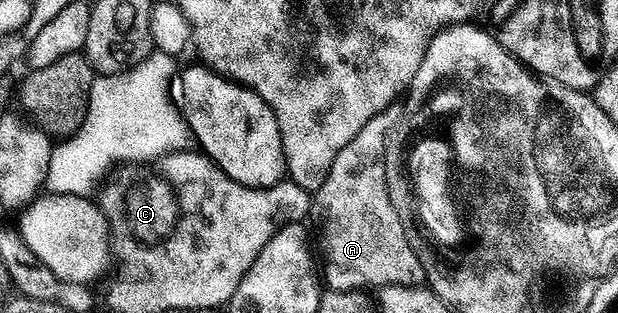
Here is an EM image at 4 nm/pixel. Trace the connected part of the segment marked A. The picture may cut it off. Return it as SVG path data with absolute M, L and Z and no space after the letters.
M382 114L371 118L371 122L367 122L367 126L363 126L363 130L359 130L359 134L355 134L355 138L351 138L351 142L347 142L347 146L343 146L343 150L339 150L339 154L335 154L335 162L331 162L331 170L327 174L327 178L323 178L323 186L319 186L317 192L311 196L311 220L317 223L317 232L315 228L315 244L321 247L321 256L319 252L319 260L323 265L323 280L332 291L335 292L356 292L360 293L361 288L373 288L372 290L380 290L387 286L405 286L407 288L415 288L426 283L425 267L421 265L421 258L416 247L409 245L411 240L410 233L403 230L403 217L395 214L395 206L391 206L391 198L387 198L387 178L385 177L385 147L387 146L387 138L389 131L395 127L395 120L392 115Z

